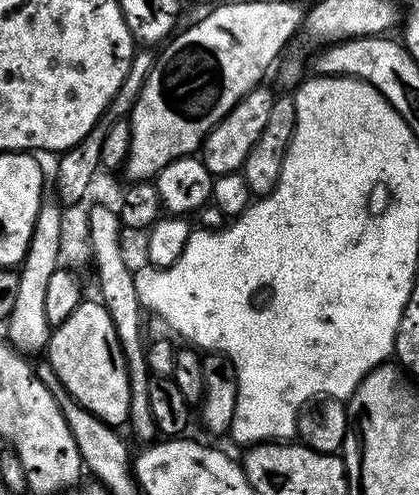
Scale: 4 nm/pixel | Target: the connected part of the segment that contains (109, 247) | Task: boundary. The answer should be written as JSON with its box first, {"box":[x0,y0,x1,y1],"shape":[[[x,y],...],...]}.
{"box":[89,205,159,445],"shape":[[[93,205],[89,211],[89,244],[93,263],[97,266],[97,287],[101,290],[100,302],[104,303],[107,313],[111,313],[111,321],[115,325],[115,333],[119,337],[119,345],[125,354],[125,364],[129,374],[131,389],[131,405],[129,406],[128,426],[148,445],[158,438],[159,432],[155,425],[155,417],[151,417],[151,401],[147,398],[147,389],[151,372],[147,358],[147,343],[141,340],[141,314],[143,308],[139,301],[139,293],[133,280],[135,271],[127,267],[124,260],[122,236],[123,228],[116,210],[109,207]]]}

